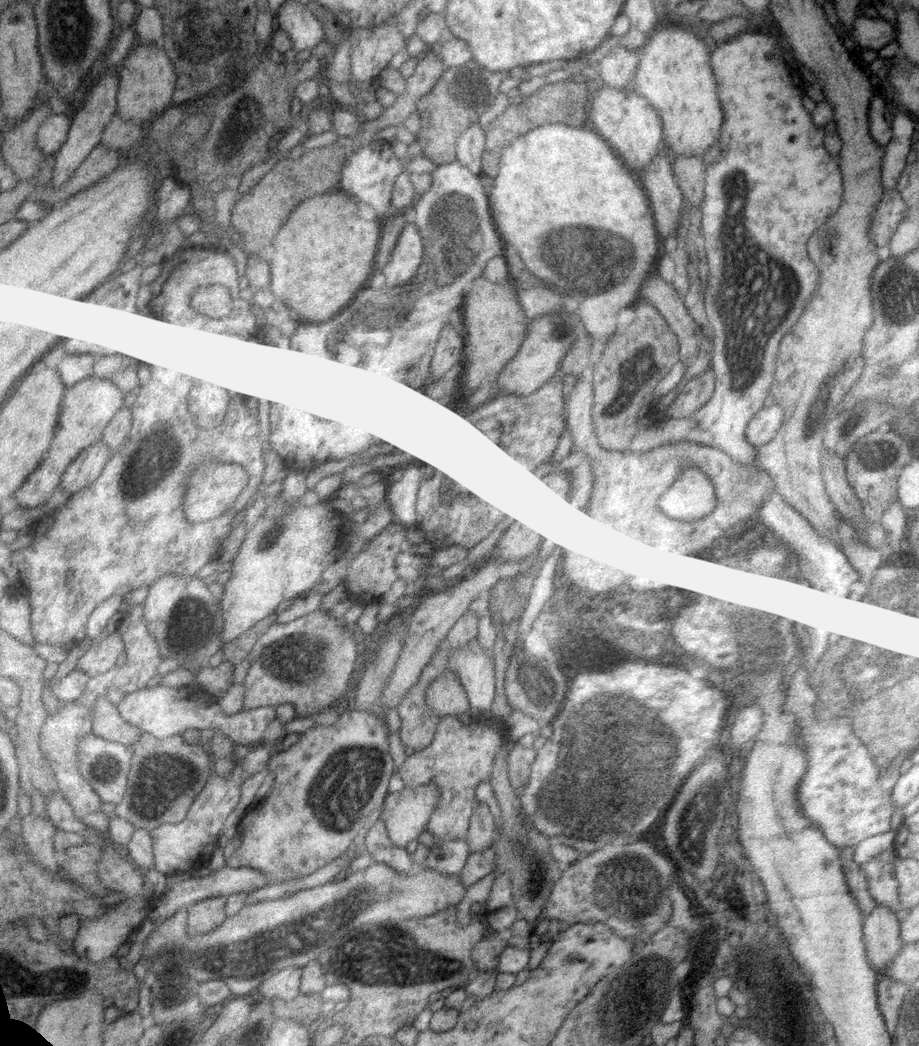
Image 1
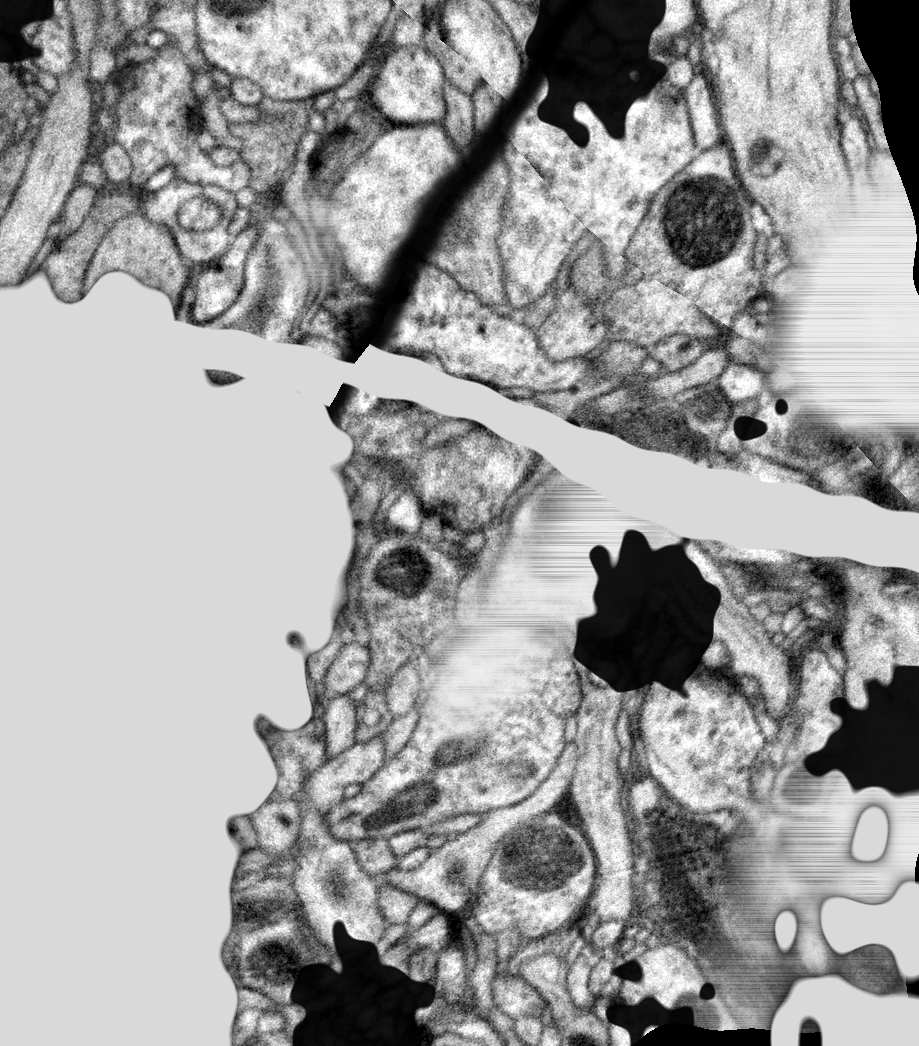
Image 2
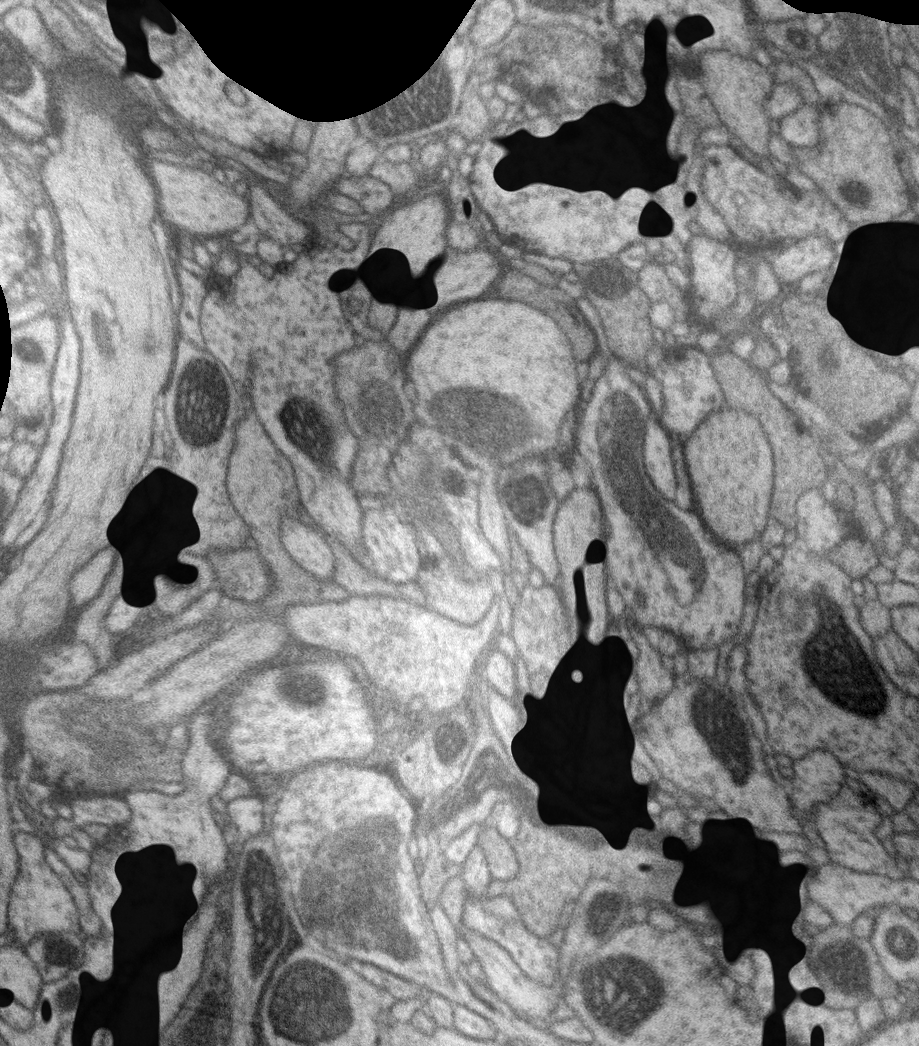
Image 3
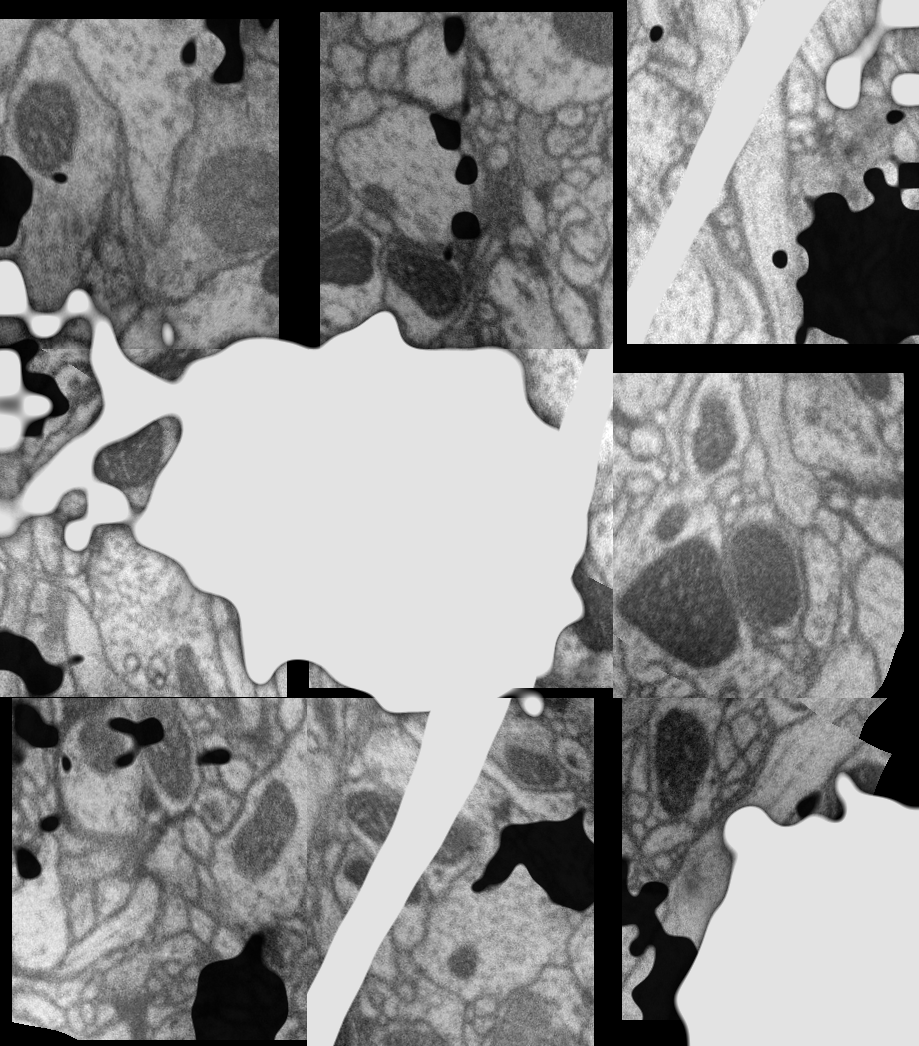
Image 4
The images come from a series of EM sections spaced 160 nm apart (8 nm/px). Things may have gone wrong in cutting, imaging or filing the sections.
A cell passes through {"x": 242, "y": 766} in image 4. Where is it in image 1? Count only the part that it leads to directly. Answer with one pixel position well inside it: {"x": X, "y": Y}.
{"x": 447, "y": 858}

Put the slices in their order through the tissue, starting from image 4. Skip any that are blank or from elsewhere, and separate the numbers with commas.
4, 2, 3, 1

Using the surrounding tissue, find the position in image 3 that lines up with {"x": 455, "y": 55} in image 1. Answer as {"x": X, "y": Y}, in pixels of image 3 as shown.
{"x": 632, "y": 252}

